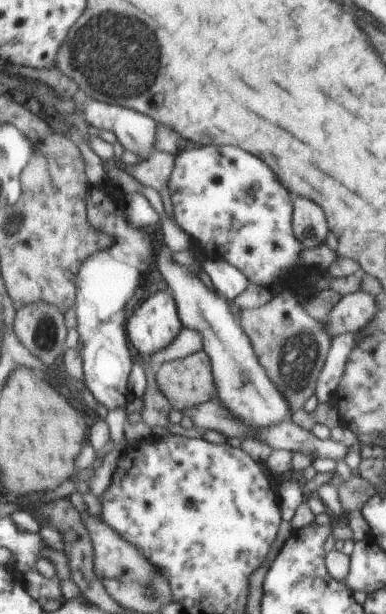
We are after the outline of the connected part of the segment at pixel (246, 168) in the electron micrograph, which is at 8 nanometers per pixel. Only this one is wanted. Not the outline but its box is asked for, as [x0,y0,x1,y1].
[169,144,304,288]

